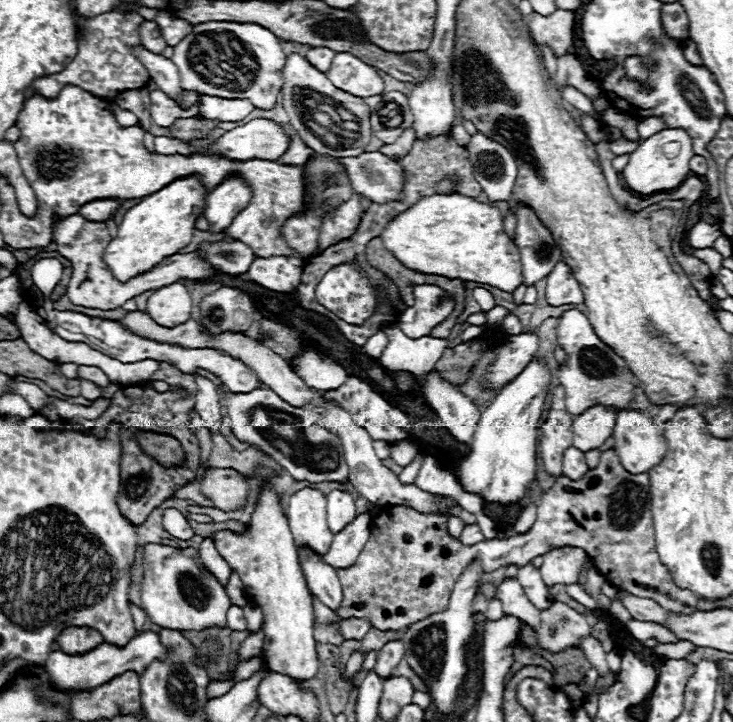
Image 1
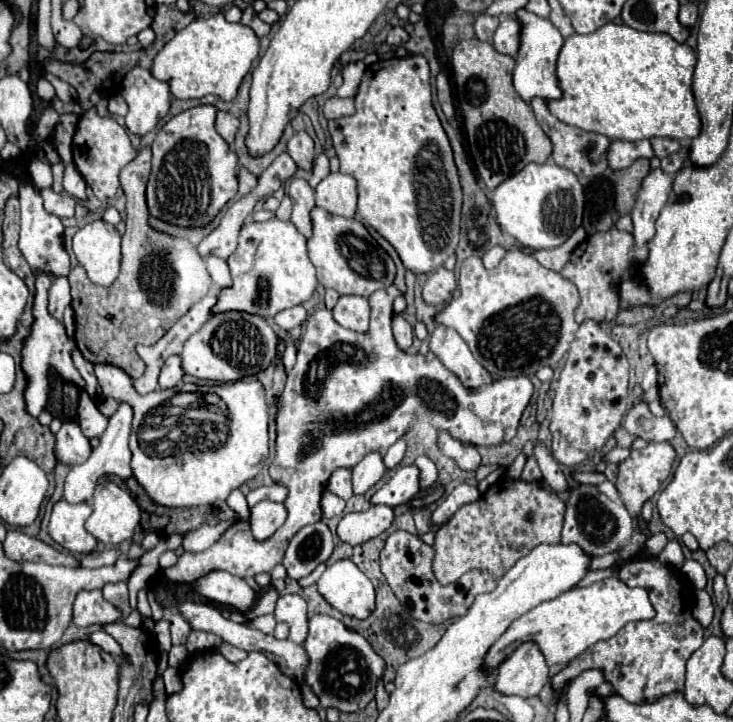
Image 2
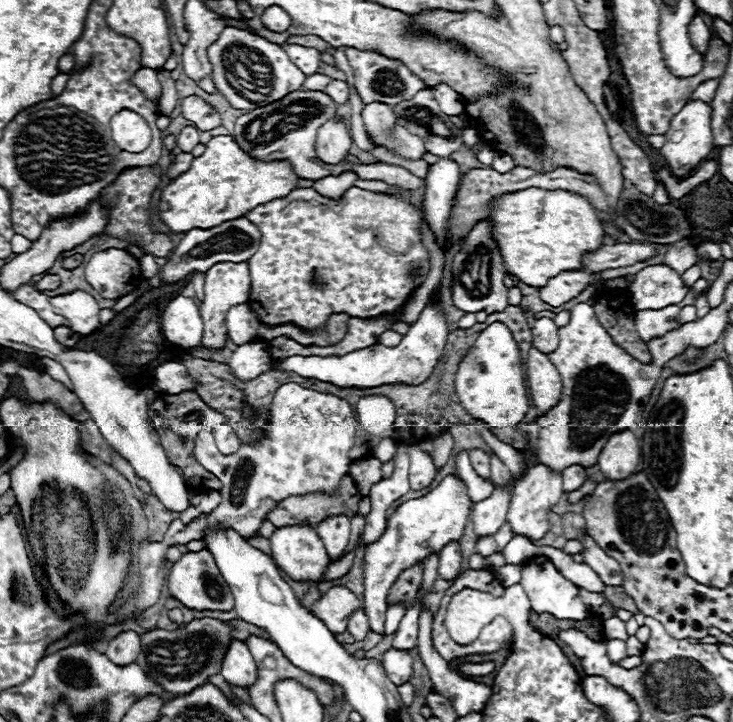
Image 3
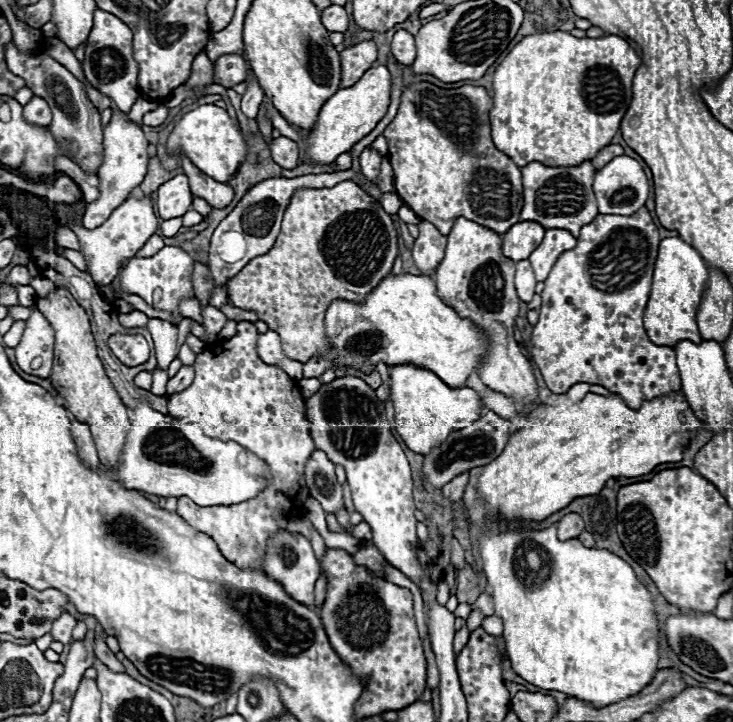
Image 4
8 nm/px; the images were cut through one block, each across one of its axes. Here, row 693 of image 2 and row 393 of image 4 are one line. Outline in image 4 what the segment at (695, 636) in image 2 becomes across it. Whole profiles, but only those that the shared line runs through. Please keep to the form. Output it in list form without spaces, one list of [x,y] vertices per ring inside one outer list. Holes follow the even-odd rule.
[[[646,208],[632,216],[598,214],[580,230],[576,248],[564,252],[554,264],[542,296],[540,320],[534,326],[532,338],[524,342],[532,360],[544,376],[546,386],[554,394],[566,394],[574,384],[600,384],[606,390],[622,396],[622,400],[638,410],[642,402],[668,396],[682,390],[676,368],[676,352],[668,346],[656,346],[648,340],[644,330],[644,310],[650,298],[654,262],[658,254],[658,228]]]

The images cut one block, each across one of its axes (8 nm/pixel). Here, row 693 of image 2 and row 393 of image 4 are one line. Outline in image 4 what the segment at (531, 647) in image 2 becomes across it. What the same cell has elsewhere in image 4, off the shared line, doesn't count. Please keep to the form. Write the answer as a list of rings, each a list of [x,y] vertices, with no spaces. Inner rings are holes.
[[[458,218],[448,234],[446,254],[436,268],[434,282],[440,298],[452,306],[460,318],[470,318],[488,334],[490,352],[478,370],[482,382],[494,392],[514,398],[520,408],[518,412],[524,412],[522,408],[532,410],[540,406],[540,388],[530,360],[520,352],[520,344],[514,340],[514,320],[518,316],[520,302],[514,290],[514,272],[516,262],[502,254],[500,234],[472,220]]]

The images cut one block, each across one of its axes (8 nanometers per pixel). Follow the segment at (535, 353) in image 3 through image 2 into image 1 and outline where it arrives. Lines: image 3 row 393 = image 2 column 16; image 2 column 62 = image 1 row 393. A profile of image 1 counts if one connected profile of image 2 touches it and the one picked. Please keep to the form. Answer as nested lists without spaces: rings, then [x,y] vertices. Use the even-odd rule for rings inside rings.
[[[562,386],[552,390],[552,404],[546,422],[540,424],[540,452],[544,468],[556,478],[562,476],[562,454],[572,446],[572,414],[566,412],[566,392]]]

